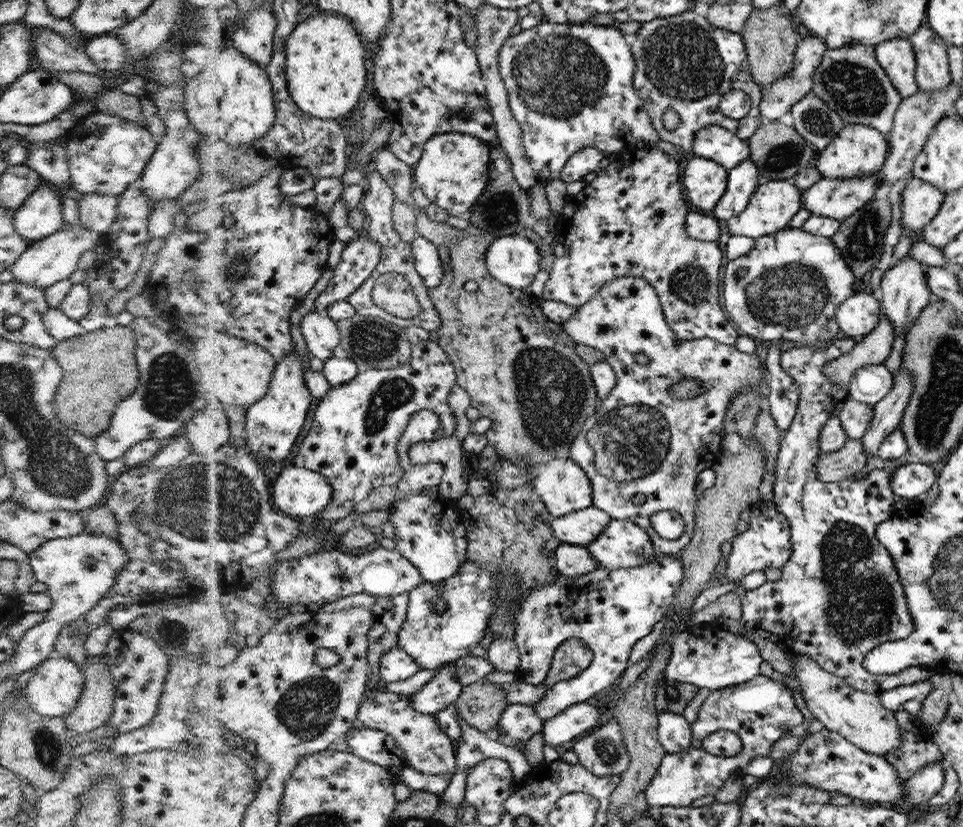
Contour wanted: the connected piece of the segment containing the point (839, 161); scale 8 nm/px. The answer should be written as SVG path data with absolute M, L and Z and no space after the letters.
M850 123L823 150L817 152L815 168L828 179L861 178L878 174L886 162L890 144L887 136L868 125Z

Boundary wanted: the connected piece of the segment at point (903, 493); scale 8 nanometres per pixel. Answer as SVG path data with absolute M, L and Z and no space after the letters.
M910 461L892 469L892 492L902 499L916 502L916 499L927 493L937 480L938 471L931 465Z

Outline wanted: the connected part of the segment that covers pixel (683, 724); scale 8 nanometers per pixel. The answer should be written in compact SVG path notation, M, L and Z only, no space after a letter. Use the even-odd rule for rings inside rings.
M668 710L659 712L659 740L668 755L688 752L696 743L692 740L691 724L682 714Z

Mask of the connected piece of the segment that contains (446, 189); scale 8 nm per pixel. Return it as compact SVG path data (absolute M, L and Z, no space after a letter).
M459 132L436 135L428 141L423 158L415 168L415 182L435 205L444 208L450 215L460 216L467 213L470 216L472 207L488 186L491 151L491 146L476 136Z

